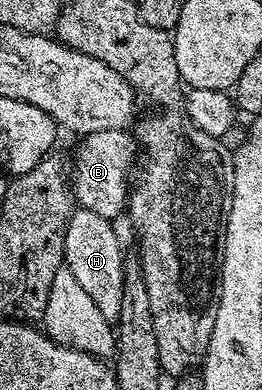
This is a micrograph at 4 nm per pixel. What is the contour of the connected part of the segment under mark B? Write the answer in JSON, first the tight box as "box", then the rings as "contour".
{"box":[68,129,136,219],"contour":[[[92,129],[85,134],[86,137],[74,149],[74,165],[72,161],[72,172],[68,180],[73,192],[75,202],[81,208],[88,211],[94,211],[100,216],[109,219],[120,218],[120,209],[122,207],[122,176],[126,172],[127,161],[130,161],[131,155],[136,152],[136,141],[133,136],[129,137],[126,129]]]}

